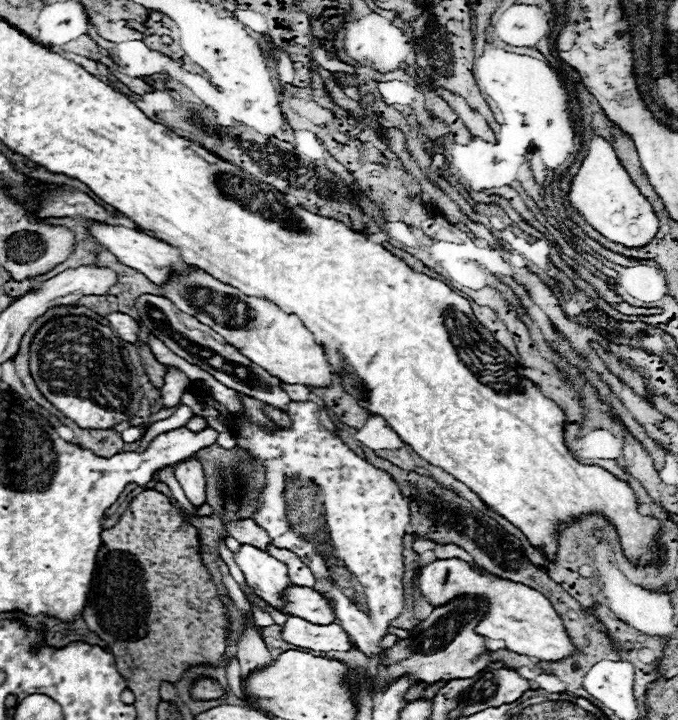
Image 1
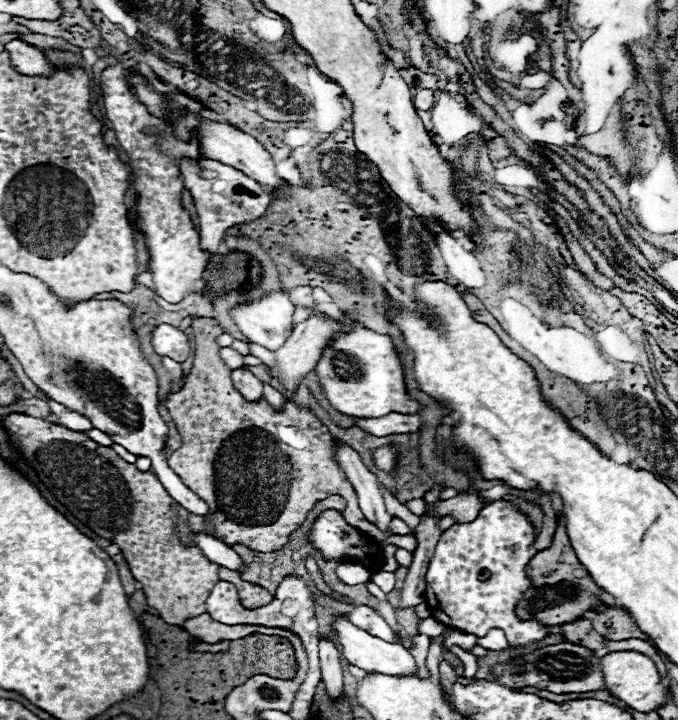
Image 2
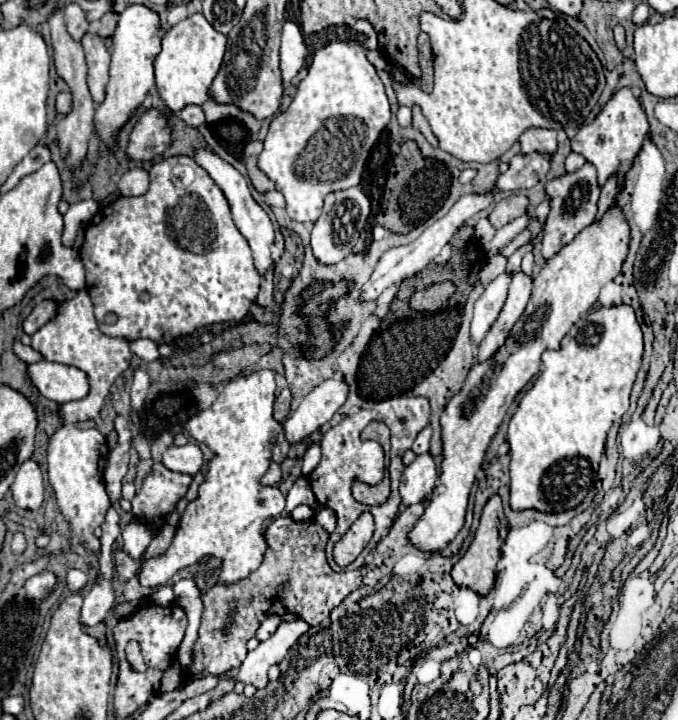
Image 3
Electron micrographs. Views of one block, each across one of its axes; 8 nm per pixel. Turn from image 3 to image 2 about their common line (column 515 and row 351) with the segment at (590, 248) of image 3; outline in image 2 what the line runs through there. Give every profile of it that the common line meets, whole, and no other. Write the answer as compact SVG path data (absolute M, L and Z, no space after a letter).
M356 328L354 332L340 336L330 348L324 350L314 372L326 392L328 402L342 414L380 418L390 412L416 414L420 410L420 404L412 400L406 390L398 348L388 334Z

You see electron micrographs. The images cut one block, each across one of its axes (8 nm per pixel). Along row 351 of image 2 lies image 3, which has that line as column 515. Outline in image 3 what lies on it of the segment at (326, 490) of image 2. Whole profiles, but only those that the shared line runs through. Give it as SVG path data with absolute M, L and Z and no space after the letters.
M514 194L514 196L500 200L496 204L496 208L490 212L488 220L494 228L502 228L502 226L510 224L512 220L524 216L526 210L528 210L528 198L522 196L522 194Z

